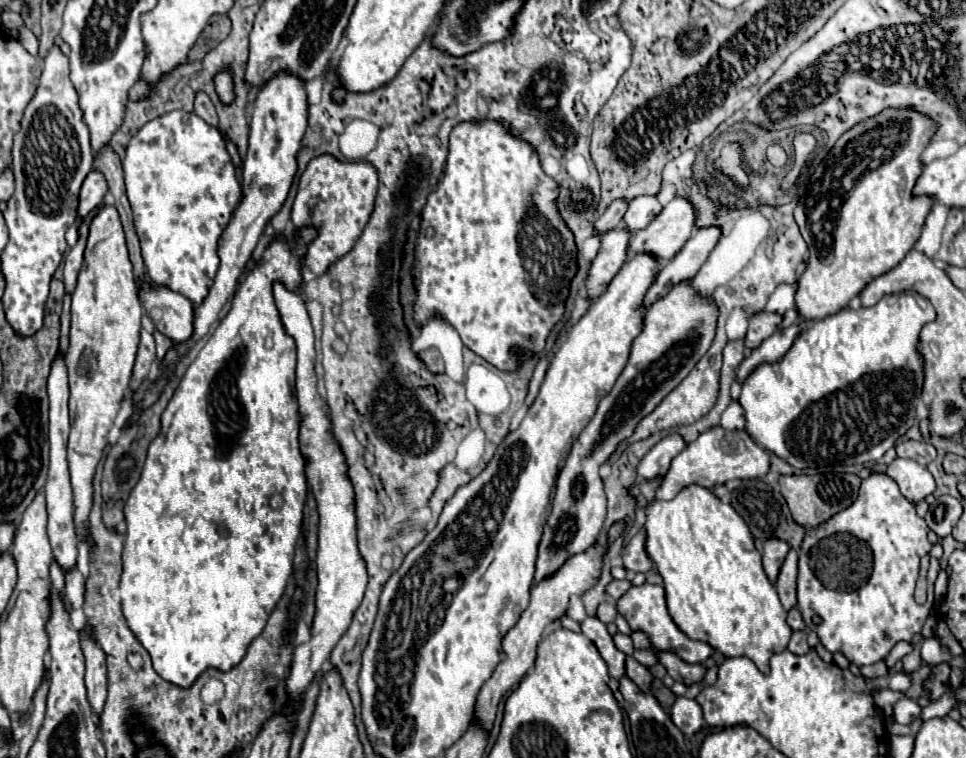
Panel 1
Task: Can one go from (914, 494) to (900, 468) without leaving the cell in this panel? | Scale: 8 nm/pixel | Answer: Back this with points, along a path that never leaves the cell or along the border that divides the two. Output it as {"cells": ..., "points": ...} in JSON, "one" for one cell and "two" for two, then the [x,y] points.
{"cells":"one","points":[[913,487]]}

